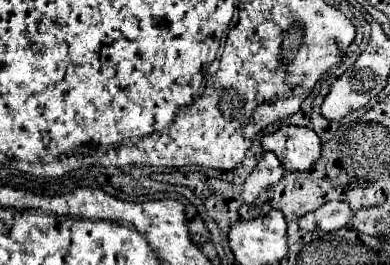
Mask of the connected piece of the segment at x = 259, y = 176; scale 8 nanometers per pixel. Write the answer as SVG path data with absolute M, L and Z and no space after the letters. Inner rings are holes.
M264 152L262 156L258 156L258 164L252 170L252 174L246 178L246 182L242 184L242 200L244 202L254 202L256 196L266 188L276 184L280 178L284 176L284 166L280 164L280 160L272 154L272 152Z

